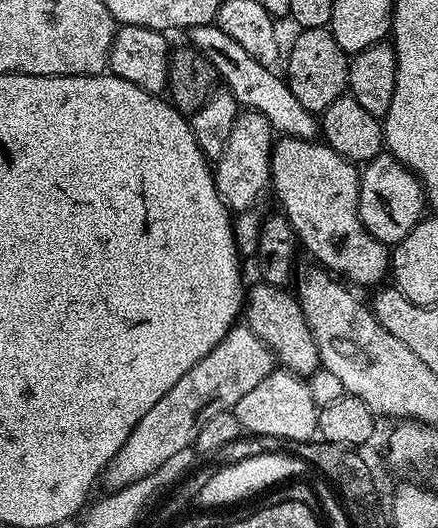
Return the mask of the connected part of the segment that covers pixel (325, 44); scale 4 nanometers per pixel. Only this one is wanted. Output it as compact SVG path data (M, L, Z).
M329 26L308 27L297 32L294 44L290 47L290 56L286 59L284 78L292 89L296 101L304 105L304 109L321 113L332 105L341 95L347 94L350 82L350 59L340 45L336 45L336 37L332 37Z

